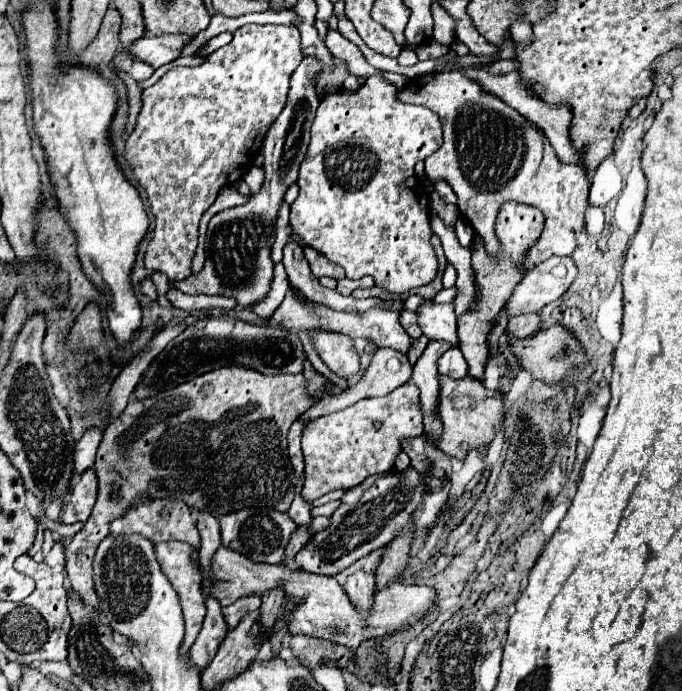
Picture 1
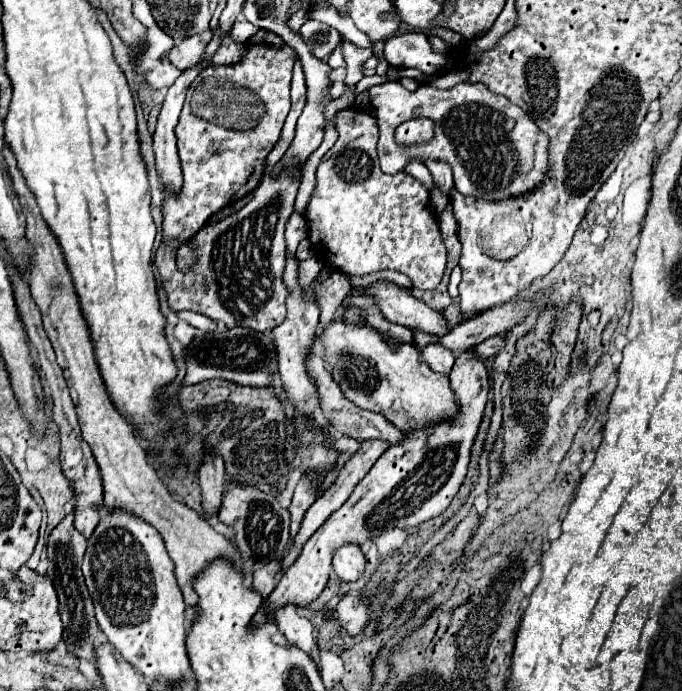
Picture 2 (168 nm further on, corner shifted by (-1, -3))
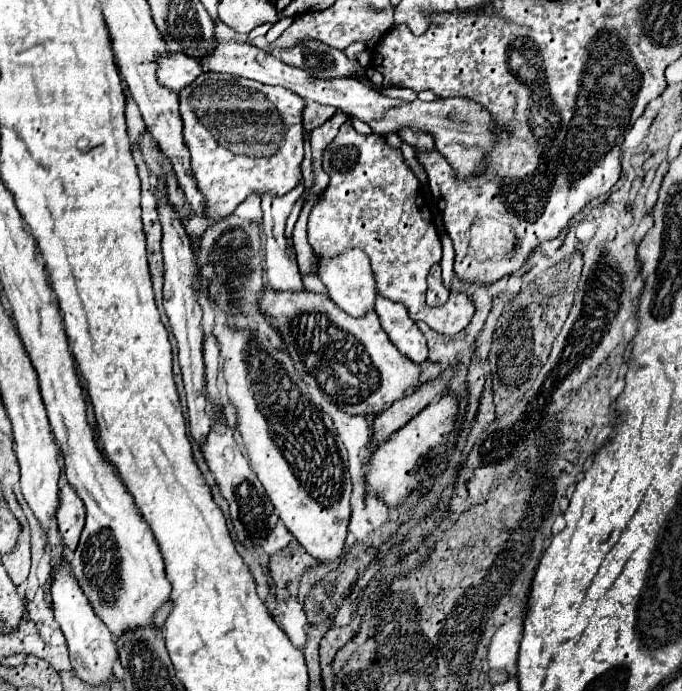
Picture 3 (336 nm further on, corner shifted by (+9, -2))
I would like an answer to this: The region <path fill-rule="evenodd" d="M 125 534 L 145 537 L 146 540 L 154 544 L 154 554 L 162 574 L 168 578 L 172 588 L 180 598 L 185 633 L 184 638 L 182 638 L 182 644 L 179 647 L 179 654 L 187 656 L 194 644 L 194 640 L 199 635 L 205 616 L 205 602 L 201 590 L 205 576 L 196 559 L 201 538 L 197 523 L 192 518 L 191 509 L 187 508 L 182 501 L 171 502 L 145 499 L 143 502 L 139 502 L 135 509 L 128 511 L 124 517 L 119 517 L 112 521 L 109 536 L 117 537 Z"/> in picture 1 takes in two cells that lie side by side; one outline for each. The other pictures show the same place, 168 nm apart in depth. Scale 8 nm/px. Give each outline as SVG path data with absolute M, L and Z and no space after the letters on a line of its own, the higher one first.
M145 499L143 502L139 502L135 509L128 511L124 517L119 517L112 521L110 525L109 536L117 537L125 534L145 537L152 544L173 540L185 541L197 550L199 550L201 542L197 523L192 518L191 509L187 508L182 501L171 502L167 500Z
M173 540L154 544L154 554L160 565L162 574L168 578L181 602L185 626L184 638L182 638L182 644L179 647L179 654L181 656L187 656L188 652L190 652L194 640L198 637L200 628L202 628L205 616L205 602L201 590L205 576L196 559L197 551L196 548L193 548L193 546L185 541Z

